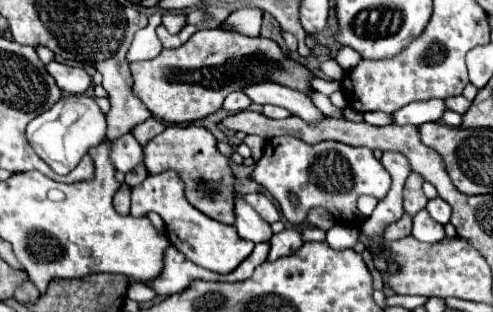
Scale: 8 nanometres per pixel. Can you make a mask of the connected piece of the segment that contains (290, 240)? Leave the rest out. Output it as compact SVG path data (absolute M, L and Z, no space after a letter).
M286 228L286 230L282 230L280 234L274 234L274 236L272 236L268 260L276 260L276 258L280 258L280 256L294 254L302 244L304 244L302 232L296 230L296 228Z

